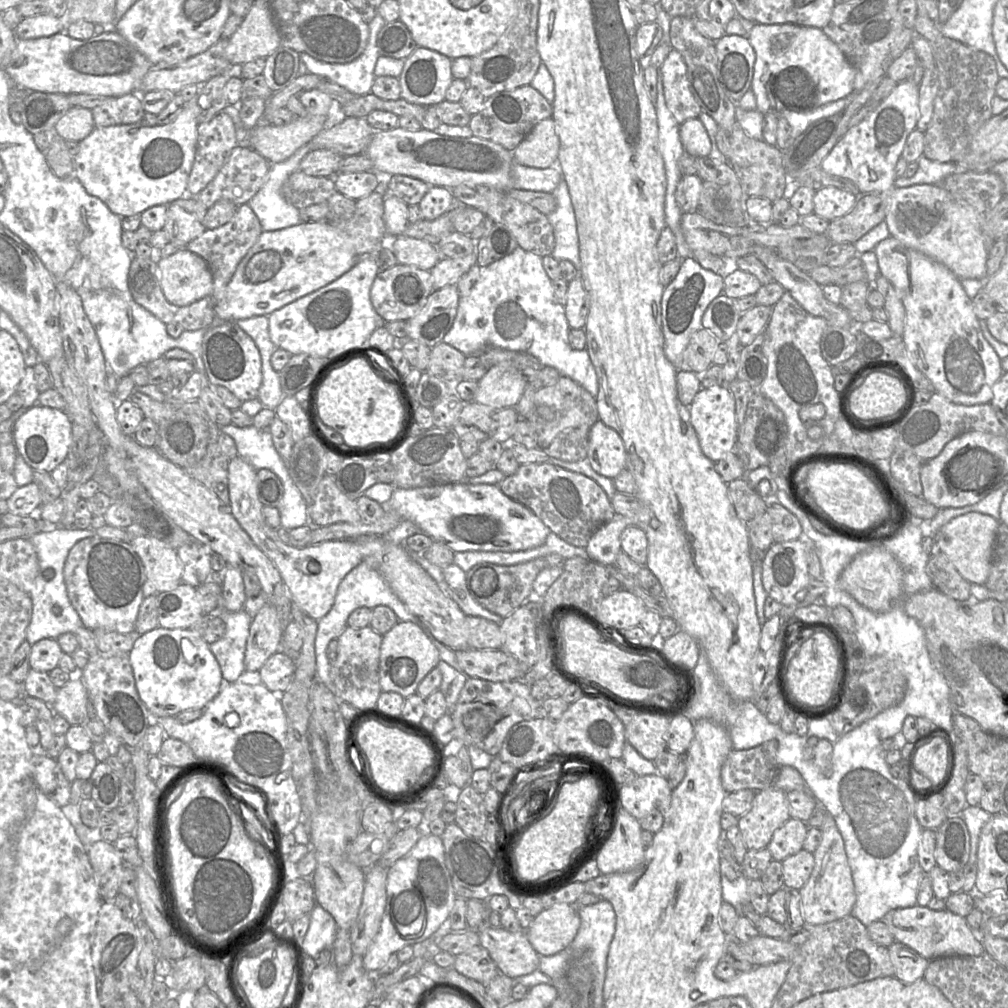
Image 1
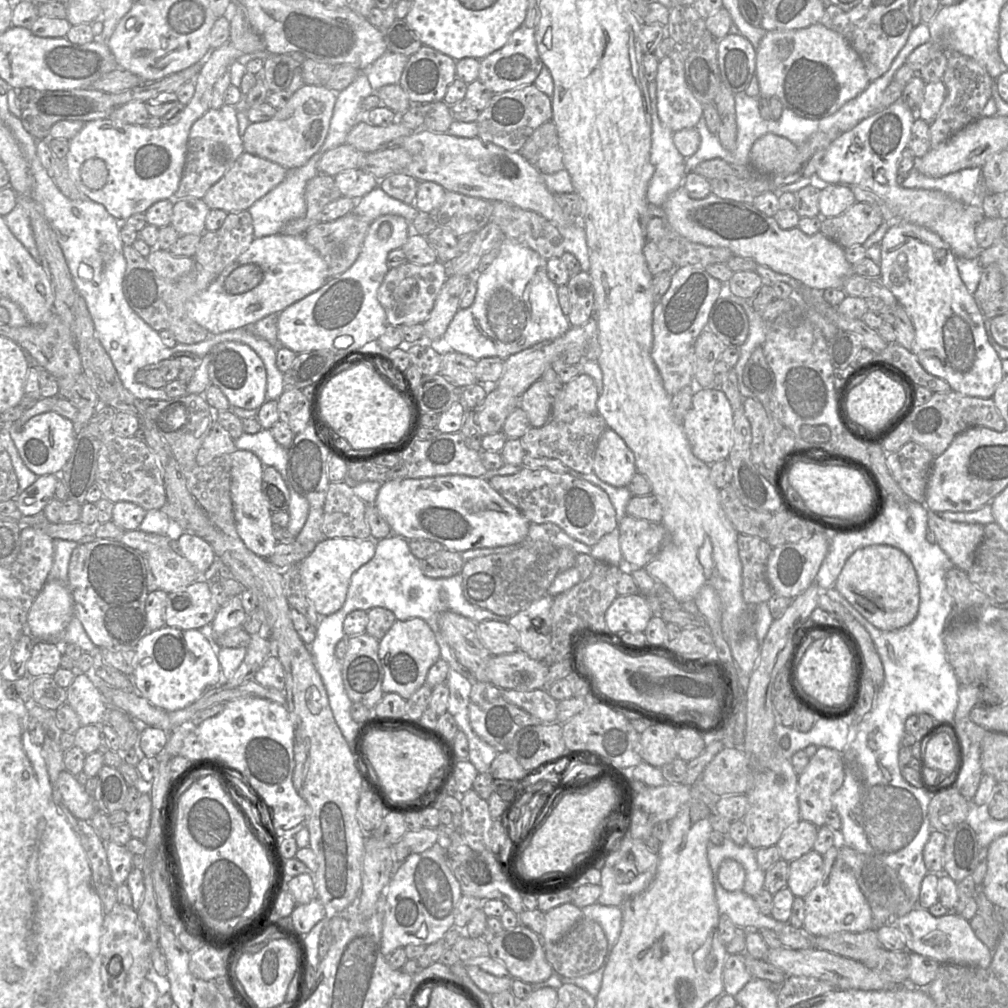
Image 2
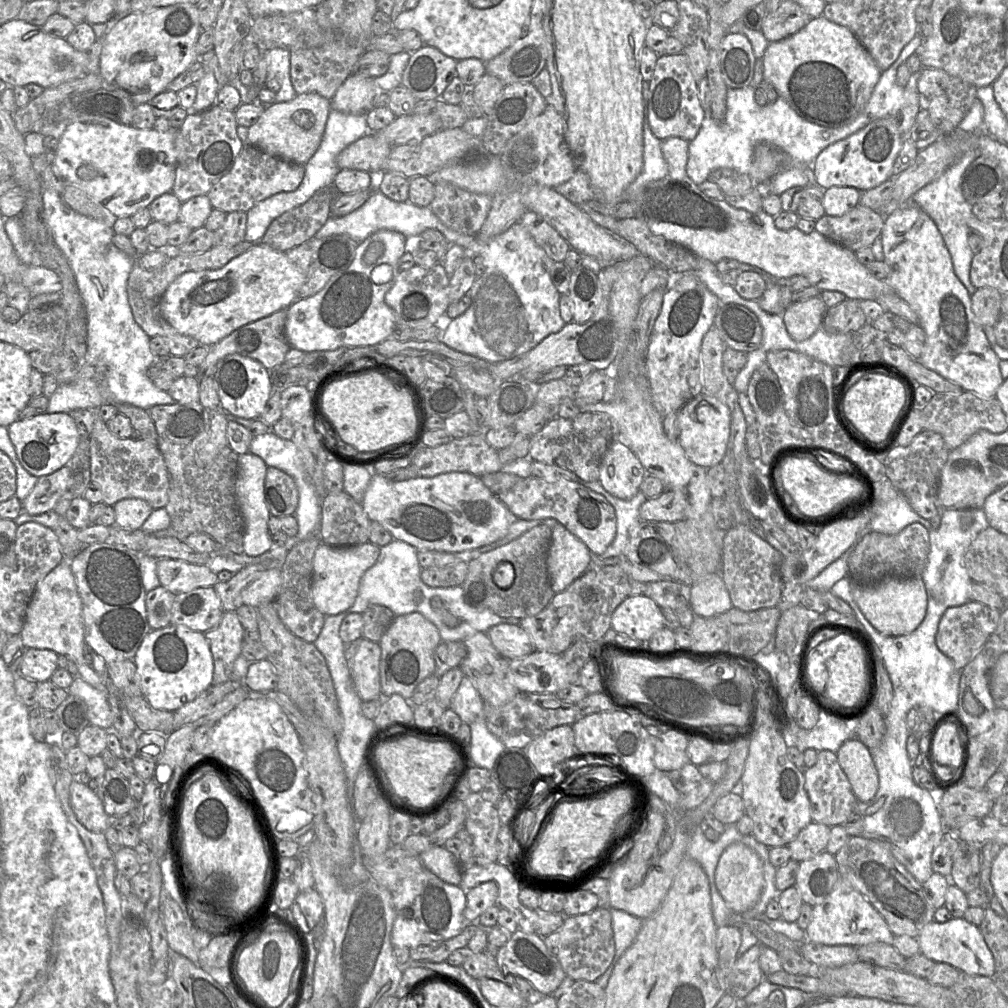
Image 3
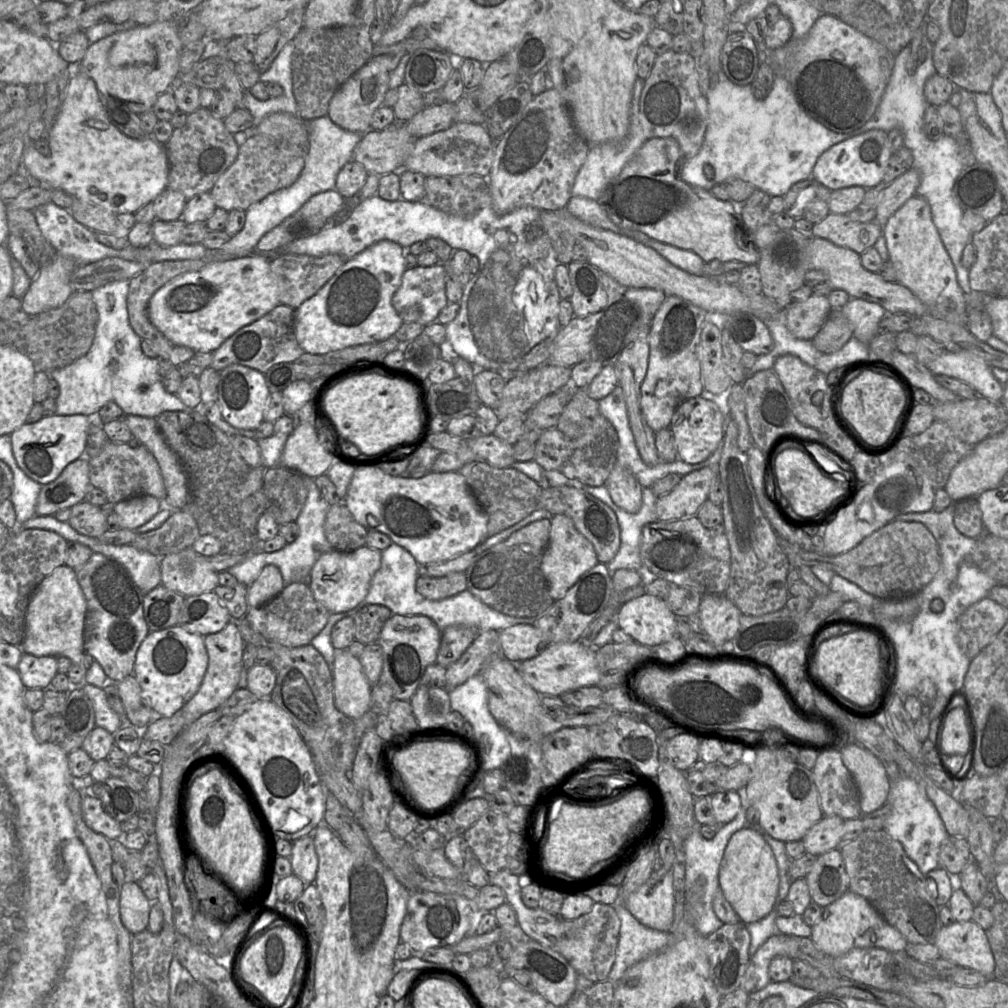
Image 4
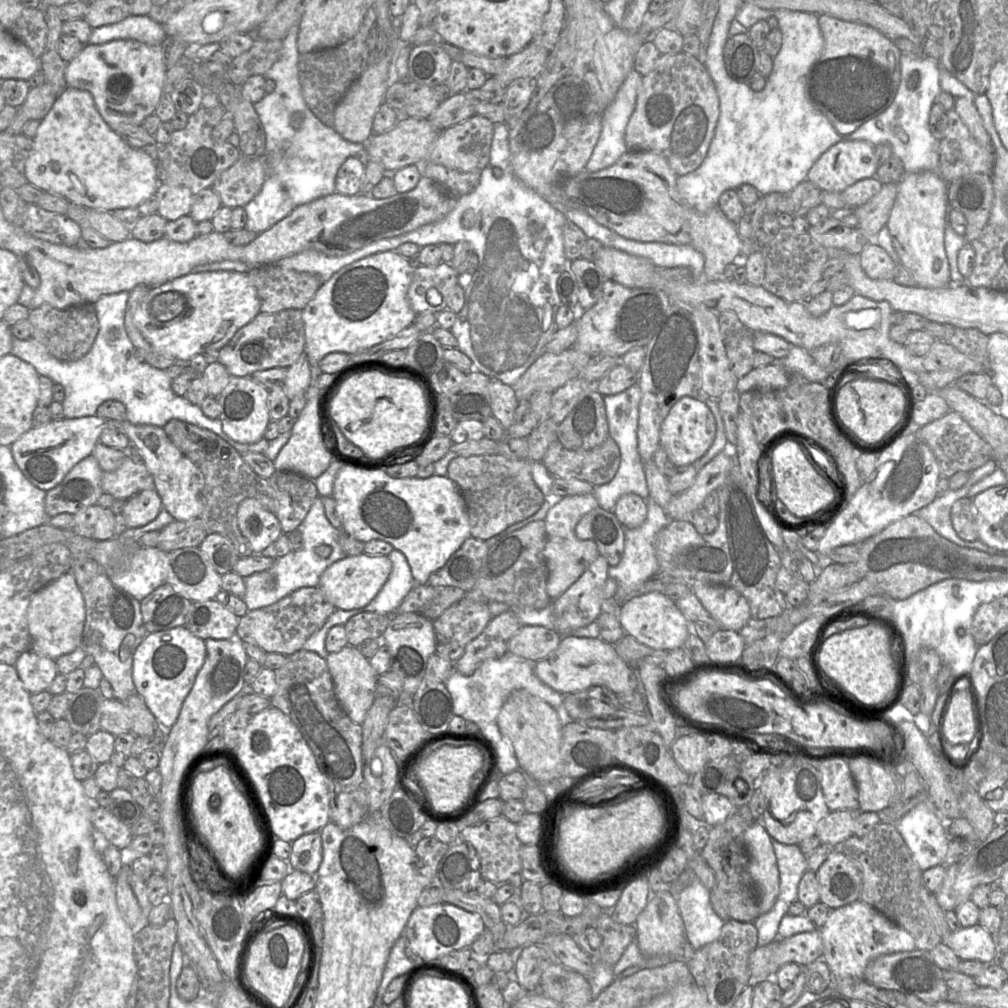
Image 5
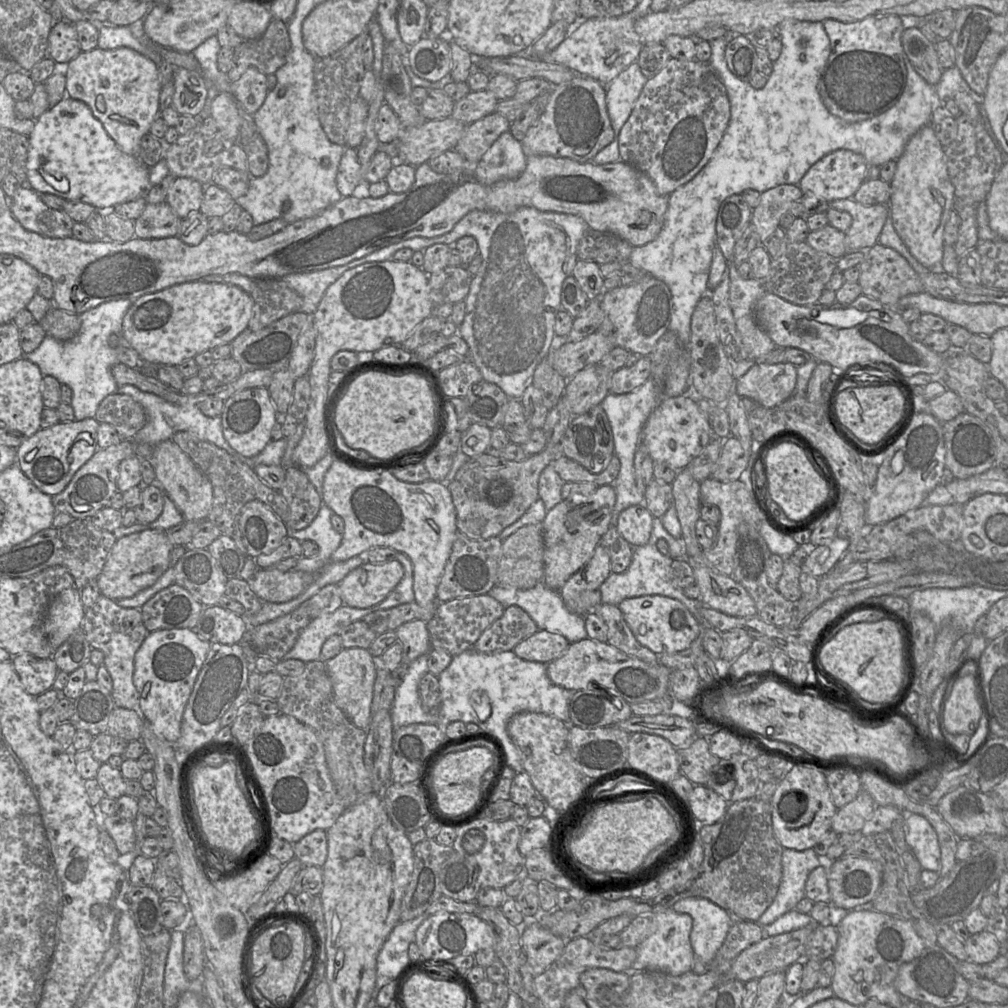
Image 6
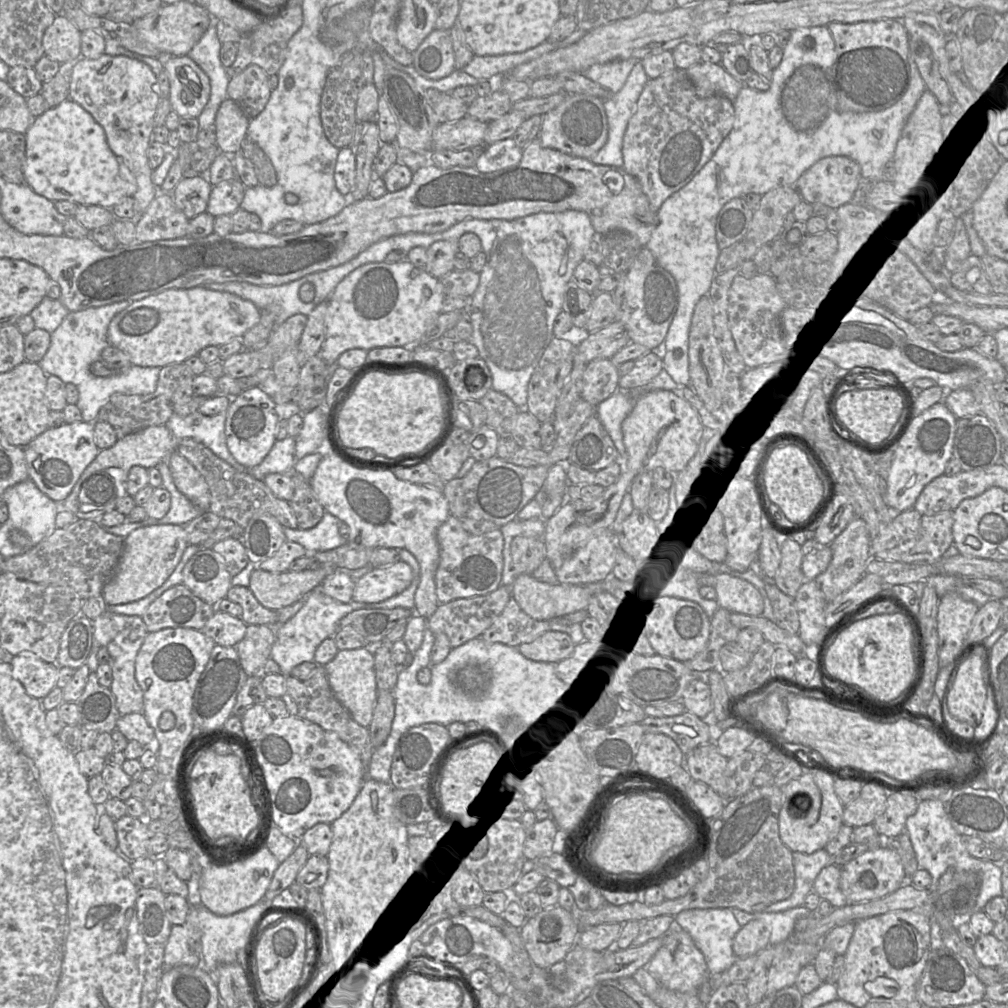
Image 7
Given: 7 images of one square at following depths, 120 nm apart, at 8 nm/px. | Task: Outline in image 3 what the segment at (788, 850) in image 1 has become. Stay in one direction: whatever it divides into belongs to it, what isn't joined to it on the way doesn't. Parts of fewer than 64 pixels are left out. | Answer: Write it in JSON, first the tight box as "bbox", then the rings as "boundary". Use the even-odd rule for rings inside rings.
{"bbox":[787,822,830,862],"boundary":[[[810,822],[787,845],[791,859],[801,862],[825,851],[830,838],[830,827],[817,822]]]}

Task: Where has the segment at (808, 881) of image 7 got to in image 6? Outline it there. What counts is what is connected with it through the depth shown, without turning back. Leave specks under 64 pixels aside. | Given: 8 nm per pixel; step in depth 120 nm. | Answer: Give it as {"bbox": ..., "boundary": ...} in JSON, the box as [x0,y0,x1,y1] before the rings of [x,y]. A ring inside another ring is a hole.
{"bbox":[757,848,825,927],"boundary":[[[783,848],[782,877],[778,892],[757,923],[762,927],[769,925],[783,914],[795,909],[798,902],[806,897],[805,886],[809,874],[823,863],[825,862],[813,848]]]}

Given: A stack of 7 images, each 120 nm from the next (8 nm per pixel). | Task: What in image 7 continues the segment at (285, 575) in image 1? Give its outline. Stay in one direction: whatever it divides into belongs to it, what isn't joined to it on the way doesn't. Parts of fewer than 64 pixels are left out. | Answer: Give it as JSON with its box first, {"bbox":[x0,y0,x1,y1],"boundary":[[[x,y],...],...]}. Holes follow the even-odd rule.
{"bbox":[353,561,413,603],"boundary":[[[404,561],[375,567],[356,580],[353,601],[377,603],[407,589],[413,581],[412,568]]]}

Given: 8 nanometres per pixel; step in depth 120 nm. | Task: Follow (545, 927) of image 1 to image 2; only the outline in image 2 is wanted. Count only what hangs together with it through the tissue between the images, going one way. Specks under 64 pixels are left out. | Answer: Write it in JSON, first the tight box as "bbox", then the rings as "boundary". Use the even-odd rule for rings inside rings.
{"bbox":[540,902,582,942],"boundary":[[[571,902],[554,907],[545,913],[545,924],[540,937],[543,942],[556,942],[582,918],[582,909]]]}

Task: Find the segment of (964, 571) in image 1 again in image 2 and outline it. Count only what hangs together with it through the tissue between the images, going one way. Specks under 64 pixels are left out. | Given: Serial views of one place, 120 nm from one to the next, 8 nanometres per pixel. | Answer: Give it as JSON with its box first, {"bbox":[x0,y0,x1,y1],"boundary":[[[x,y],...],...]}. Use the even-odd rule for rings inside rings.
{"bbox":[927,510,985,572],"boundary":[[[930,510],[927,516],[928,529],[935,534],[937,544],[955,567],[968,572],[983,539],[985,525],[952,522]]]}

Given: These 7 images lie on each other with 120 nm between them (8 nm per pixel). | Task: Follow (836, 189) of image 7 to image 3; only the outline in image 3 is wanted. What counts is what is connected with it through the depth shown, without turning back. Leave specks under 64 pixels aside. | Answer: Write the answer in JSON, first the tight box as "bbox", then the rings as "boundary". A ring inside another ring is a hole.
{"bbox":[813,117,904,193],"boundary":[[[894,117],[875,120],[821,151],[813,162],[814,176],[818,184],[826,189],[833,186],[854,187],[862,193],[877,187],[892,176],[893,165],[904,139]]]}

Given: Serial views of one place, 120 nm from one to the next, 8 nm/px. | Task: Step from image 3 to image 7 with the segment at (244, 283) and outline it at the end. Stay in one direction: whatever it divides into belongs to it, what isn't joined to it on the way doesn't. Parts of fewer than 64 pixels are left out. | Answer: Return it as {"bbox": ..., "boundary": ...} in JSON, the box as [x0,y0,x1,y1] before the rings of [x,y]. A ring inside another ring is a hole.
{"bbox":[107,286,261,368],"boundary":[[[202,286],[191,289],[169,289],[148,296],[118,313],[110,322],[107,339],[111,346],[122,350],[132,365],[163,368],[172,364],[182,364],[197,356],[208,346],[221,346],[243,335],[260,321],[261,310],[251,301],[227,292],[207,289]]]}

